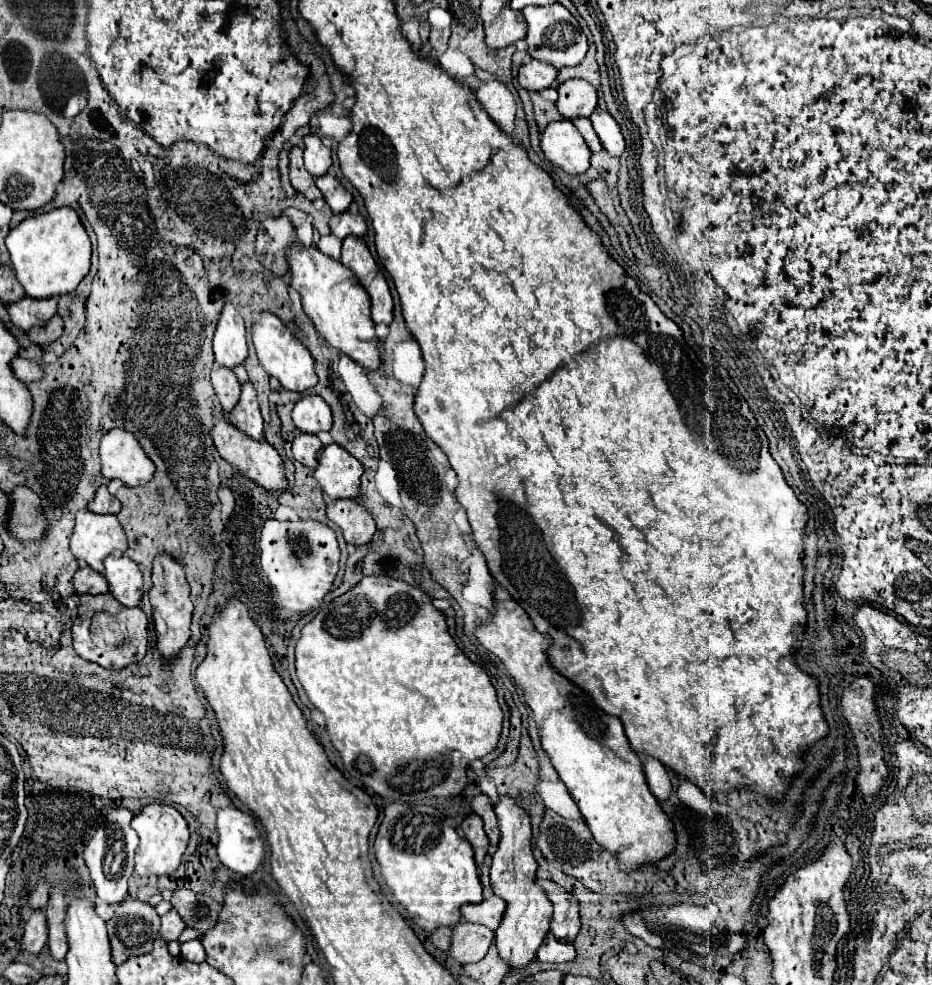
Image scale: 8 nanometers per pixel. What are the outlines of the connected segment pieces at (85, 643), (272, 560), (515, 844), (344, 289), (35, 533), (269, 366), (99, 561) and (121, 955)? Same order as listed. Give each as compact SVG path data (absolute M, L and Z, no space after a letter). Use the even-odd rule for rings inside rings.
M110 593L82 595L80 599L82 605L78 605L78 617L73 621L71 633L72 645L82 659L102 665L106 669L122 669L134 661L140 661L146 655L148 619L140 607L126 609ZM108 613L114 613L114 616ZM118 621L128 623L128 628L120 628Z
M268 519L260 531L260 563L268 581L274 585L282 605L290 611L318 609L324 595L332 589L338 573L338 541L334 531L318 521L278 521Z
M502 797L498 803L494 803L494 811L500 819L500 831L502 831L502 837L500 837L500 845L498 845L498 851L494 853L492 857L492 865L490 865L490 883L494 885L494 895L502 897L508 907L506 907L506 917L502 919L500 927L496 929L496 947L498 947L498 957L510 965L512 969L522 969L526 967L530 961L534 961L536 957L536 951L538 947L542 945L542 939L546 937L546 933L550 931L550 921L552 921L552 903L548 901L544 889L540 885L536 885L536 869L538 869L538 863L534 859L534 853L532 853L532 821L530 821L530 815L516 803L516 799L512 797Z
M298 245L298 249L290 249L290 271L290 285L300 293L302 307L306 315L312 319L316 331L324 337L324 341L332 349L346 353L364 369L376 371L382 359L376 347L374 321L370 317L370 295L366 293L358 277L354 277L354 273L346 269L340 261L326 257L316 247L304 245Z
M16 487L10 493L14 501L14 513L10 513L10 529L6 533L14 539L38 541L46 535L48 521L40 503L40 497L28 487Z
M262 311L258 313L254 325L252 325L252 343L256 347L256 355L264 371L272 377L276 377L284 389L304 393L316 385L316 373L314 373L314 359L310 351L290 333L290 329L272 313Z
M86 509L76 515L70 551L78 561L84 561L94 571L102 573L104 559L110 553L122 555L126 549L126 535L116 515L96 515Z
M126 899L116 905L114 917L106 921L112 943L112 961L122 965L128 957L146 955L160 933L160 915L138 899Z

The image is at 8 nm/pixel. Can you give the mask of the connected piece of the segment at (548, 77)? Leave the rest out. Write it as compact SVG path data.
M530 59L530 63L524 63L520 67L518 81L528 91L532 91L532 89L540 91L540 89L550 87L552 81L556 79L556 75L558 75L558 71L556 71L554 65L538 61L538 59Z

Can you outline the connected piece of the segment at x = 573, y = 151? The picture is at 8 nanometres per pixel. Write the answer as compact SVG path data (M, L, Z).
M552 121L542 137L540 149L548 161L564 169L566 173L584 173L590 167L590 149L572 121Z

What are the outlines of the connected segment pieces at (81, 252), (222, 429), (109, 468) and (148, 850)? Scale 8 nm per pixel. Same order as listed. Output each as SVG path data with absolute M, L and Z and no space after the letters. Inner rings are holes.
M60 207L48 213L26 217L6 237L12 267L16 279L22 283L28 297L46 299L62 293L70 293L90 271L92 247L80 217L70 207Z
M214 411L214 413L216 413L216 425L212 429L212 439L214 439L214 445L220 453L220 457L226 459L230 465L234 465L244 477L248 477L256 485L264 487L266 491L286 489L288 479L284 475L284 463L282 463L282 457L278 455L278 451L266 441L250 441L250 437L238 433L230 423L226 423L224 417L220 415L220 411Z
M112 429L102 437L100 461L104 477L122 479L128 487L146 485L156 469L138 439L126 429Z
M150 803L146 805L132 821L132 829L138 833L138 849L136 849L136 859L134 859L134 871L140 877L162 877L162 875L172 875L180 863L182 855L186 851L186 845L190 841L190 831L186 819L176 811L172 805L164 803Z

